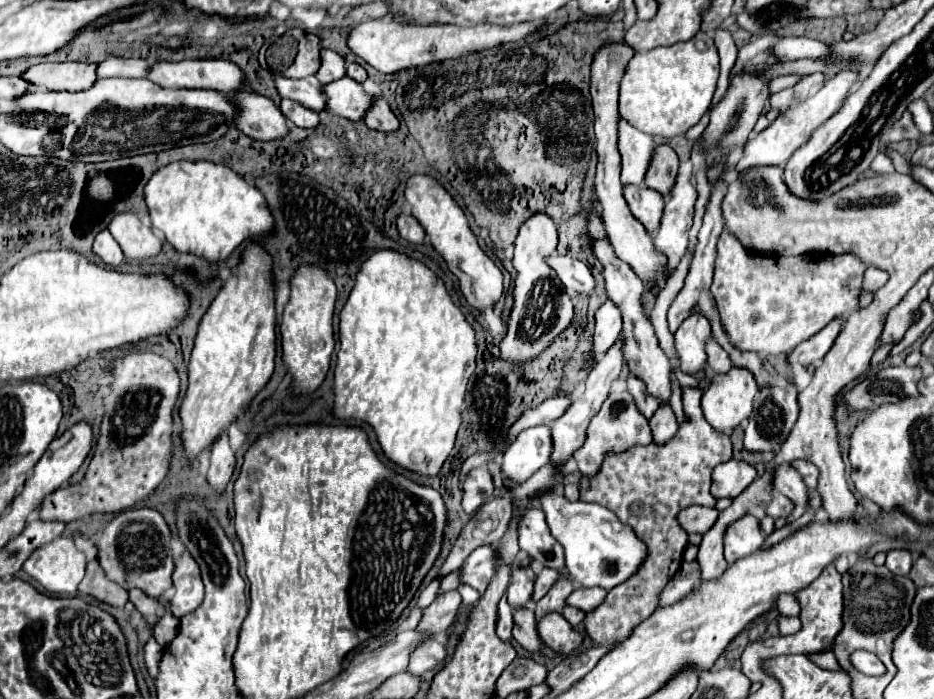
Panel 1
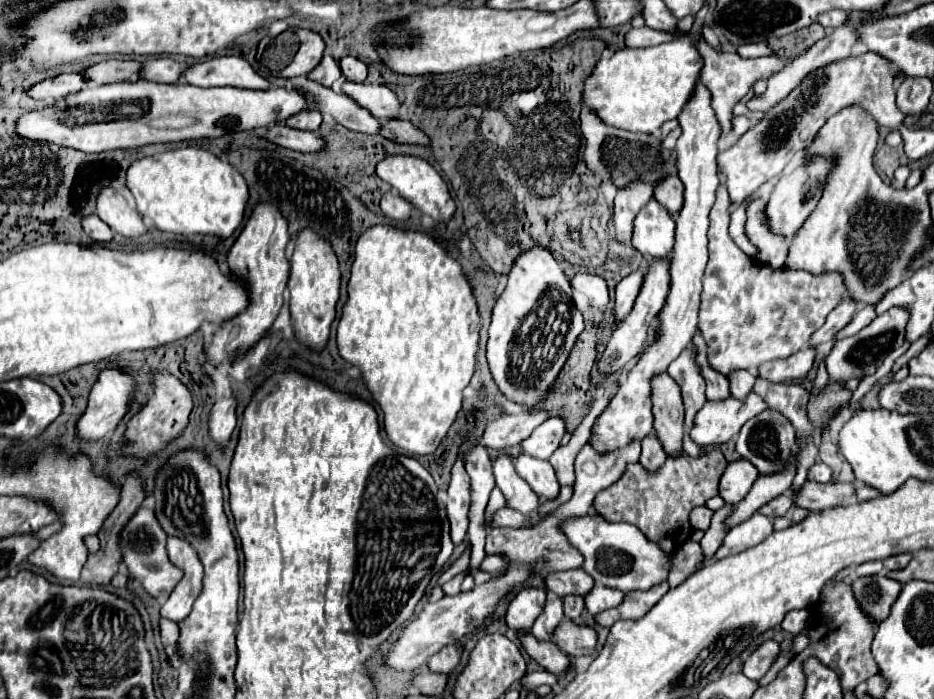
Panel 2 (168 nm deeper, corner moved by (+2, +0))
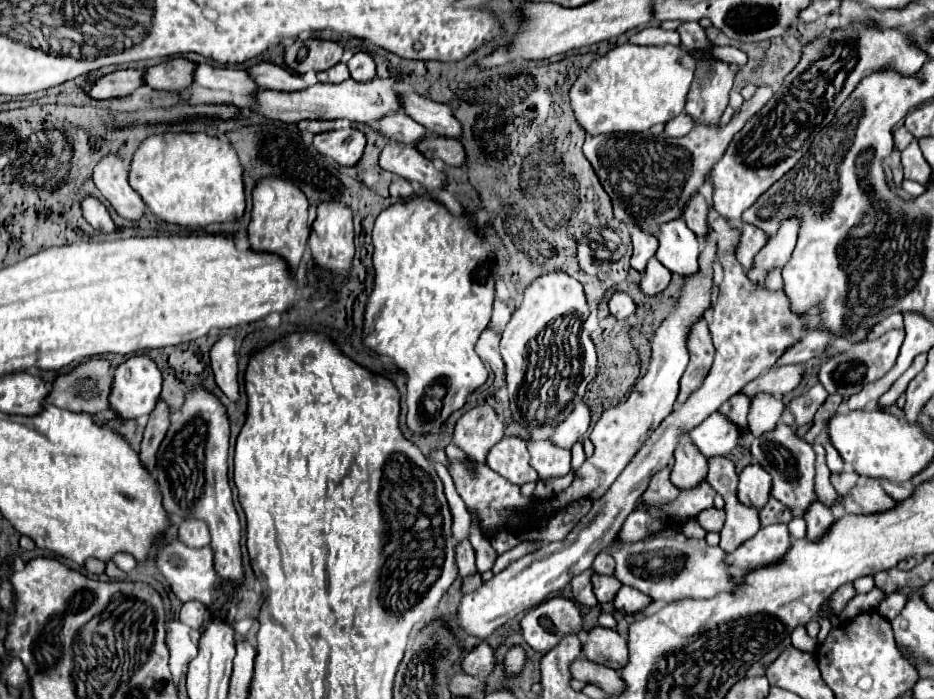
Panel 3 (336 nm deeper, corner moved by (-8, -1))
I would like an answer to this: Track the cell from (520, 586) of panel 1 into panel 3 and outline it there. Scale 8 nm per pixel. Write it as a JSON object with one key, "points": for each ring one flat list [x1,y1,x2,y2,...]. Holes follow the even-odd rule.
{"points":[[554,596,538,604,522,618,522,634,530,648,548,654,558,642,570,634,580,634,584,624,580,604,564,596]]}

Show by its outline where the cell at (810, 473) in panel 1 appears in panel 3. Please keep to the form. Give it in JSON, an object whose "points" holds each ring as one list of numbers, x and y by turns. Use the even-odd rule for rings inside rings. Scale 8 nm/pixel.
{"points":[[840,472,840,474,832,474,832,486,836,488,836,492,840,496,846,496,858,482,858,474,856,472]]}

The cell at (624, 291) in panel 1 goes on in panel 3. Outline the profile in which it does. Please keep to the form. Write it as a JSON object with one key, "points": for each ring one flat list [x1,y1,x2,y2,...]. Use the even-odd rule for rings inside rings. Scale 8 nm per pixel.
{"points":[[682,436,674,458,676,462,672,466,670,480,678,490,692,490,706,478,708,460,704,456,698,456,698,450,694,444,690,444,688,436]]}

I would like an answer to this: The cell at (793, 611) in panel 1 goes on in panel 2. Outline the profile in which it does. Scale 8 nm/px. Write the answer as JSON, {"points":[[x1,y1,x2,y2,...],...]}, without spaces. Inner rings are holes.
{"points":[[792,609,792,611,786,613,784,623,782,623,782,629,788,631,788,633,792,633,792,635,798,635,798,633,802,633,808,627,810,619,812,619,812,613,810,611]]}

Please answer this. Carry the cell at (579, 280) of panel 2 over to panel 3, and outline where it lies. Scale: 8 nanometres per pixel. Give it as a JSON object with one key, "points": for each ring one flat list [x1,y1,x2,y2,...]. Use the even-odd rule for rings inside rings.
{"points":[[626,292,612,294,608,306,610,306,610,312,612,312,612,316,616,320,626,320,628,316,632,316,636,312,636,304,634,304,634,300]]}

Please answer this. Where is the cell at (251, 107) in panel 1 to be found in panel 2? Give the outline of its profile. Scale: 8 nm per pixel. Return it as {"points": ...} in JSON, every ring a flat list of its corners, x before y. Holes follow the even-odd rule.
{"points":[[270,125,268,131,262,135,266,141,276,143,280,147,292,149,292,151,302,151,302,153,314,153,324,147,324,141,316,137,310,131,300,131,300,129,290,129,286,125]]}

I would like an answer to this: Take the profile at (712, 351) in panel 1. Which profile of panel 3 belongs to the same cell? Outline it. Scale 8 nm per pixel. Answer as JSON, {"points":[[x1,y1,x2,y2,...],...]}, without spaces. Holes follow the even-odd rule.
{"points":[[756,396,750,406,750,416,748,416,748,428,750,432,758,438,766,432,772,432,782,416,786,406,782,400,774,396]]}

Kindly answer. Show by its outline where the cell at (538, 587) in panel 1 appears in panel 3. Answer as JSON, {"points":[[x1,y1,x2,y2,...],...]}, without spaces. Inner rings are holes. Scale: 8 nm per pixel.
{"points":[[594,576,594,594,600,604,612,604,614,596,622,588,622,582,616,576]]}

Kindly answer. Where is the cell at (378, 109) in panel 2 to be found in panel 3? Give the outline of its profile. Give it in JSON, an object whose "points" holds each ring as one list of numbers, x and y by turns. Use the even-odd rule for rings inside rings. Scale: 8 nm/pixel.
{"points":[[406,94,406,114,412,120,418,120,422,126,426,126,436,136,448,136,460,140,462,126,452,114,452,108,448,104,434,102,430,98,424,98,420,94]]}

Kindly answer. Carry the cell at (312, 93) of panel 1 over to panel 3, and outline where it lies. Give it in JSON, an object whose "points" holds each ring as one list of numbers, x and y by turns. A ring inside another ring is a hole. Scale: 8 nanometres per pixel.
{"points":[[396,112,394,116,386,116,386,120,378,120,376,128,384,136,404,144,416,144,428,136,428,130,422,124,414,122,410,116,406,116,404,112]]}

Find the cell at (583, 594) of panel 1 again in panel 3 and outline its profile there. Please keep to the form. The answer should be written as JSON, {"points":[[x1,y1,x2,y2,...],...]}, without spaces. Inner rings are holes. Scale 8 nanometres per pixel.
{"points":[[622,586,618,596,614,598,614,608,616,610,624,610,624,612,642,612,652,604,652,598,638,592,636,588,630,586]]}

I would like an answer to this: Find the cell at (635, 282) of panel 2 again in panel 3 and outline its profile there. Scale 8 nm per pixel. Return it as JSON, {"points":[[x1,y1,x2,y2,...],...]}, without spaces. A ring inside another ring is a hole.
{"points":[[652,258,648,262,648,266,646,266,646,272,642,276,640,288,642,288,642,292,646,296,654,296,654,294,662,292,670,284,670,278,672,278,672,272,666,266,658,264,656,258]]}

